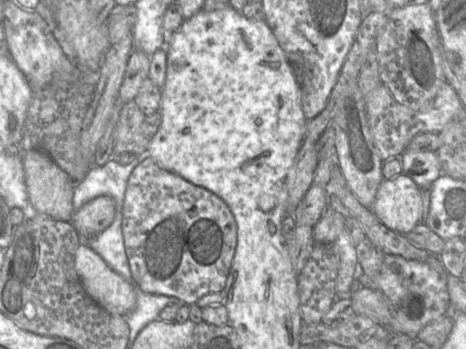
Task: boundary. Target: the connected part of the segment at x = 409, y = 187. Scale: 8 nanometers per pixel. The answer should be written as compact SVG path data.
M403 173L384 179L369 209L392 231L407 234L421 222L420 187Z

